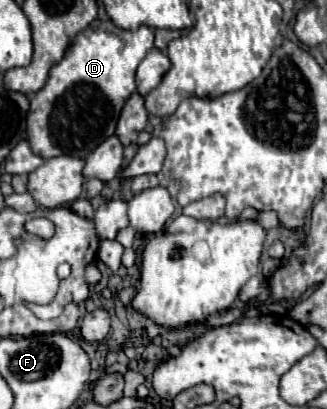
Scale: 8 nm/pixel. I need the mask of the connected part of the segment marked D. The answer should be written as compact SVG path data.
M94 20L82 30L62 60L50 68L46 84L30 100L26 114L26 140L44 160L74 156L84 160L98 144L110 138L124 102L136 90L136 68L154 46L154 32L140 26L136 32L118 30L110 20Z

